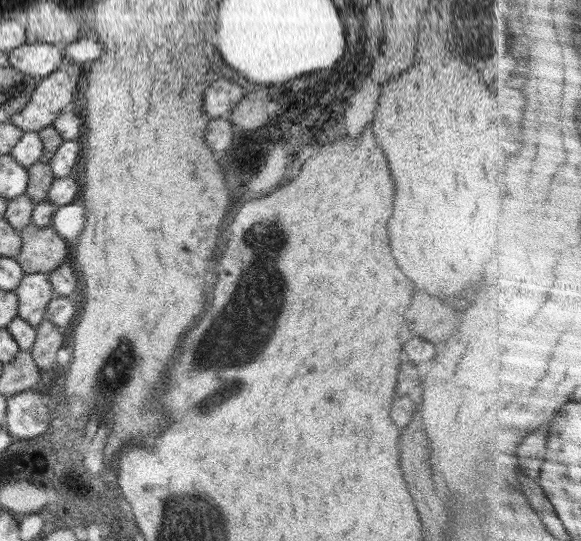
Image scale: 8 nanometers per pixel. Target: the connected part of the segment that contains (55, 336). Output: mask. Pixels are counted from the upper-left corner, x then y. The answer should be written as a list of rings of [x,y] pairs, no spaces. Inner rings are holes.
[[[43,320],[37,327],[37,335],[30,352],[40,369],[50,369],[56,364],[56,351],[64,343],[63,331],[51,321]]]

